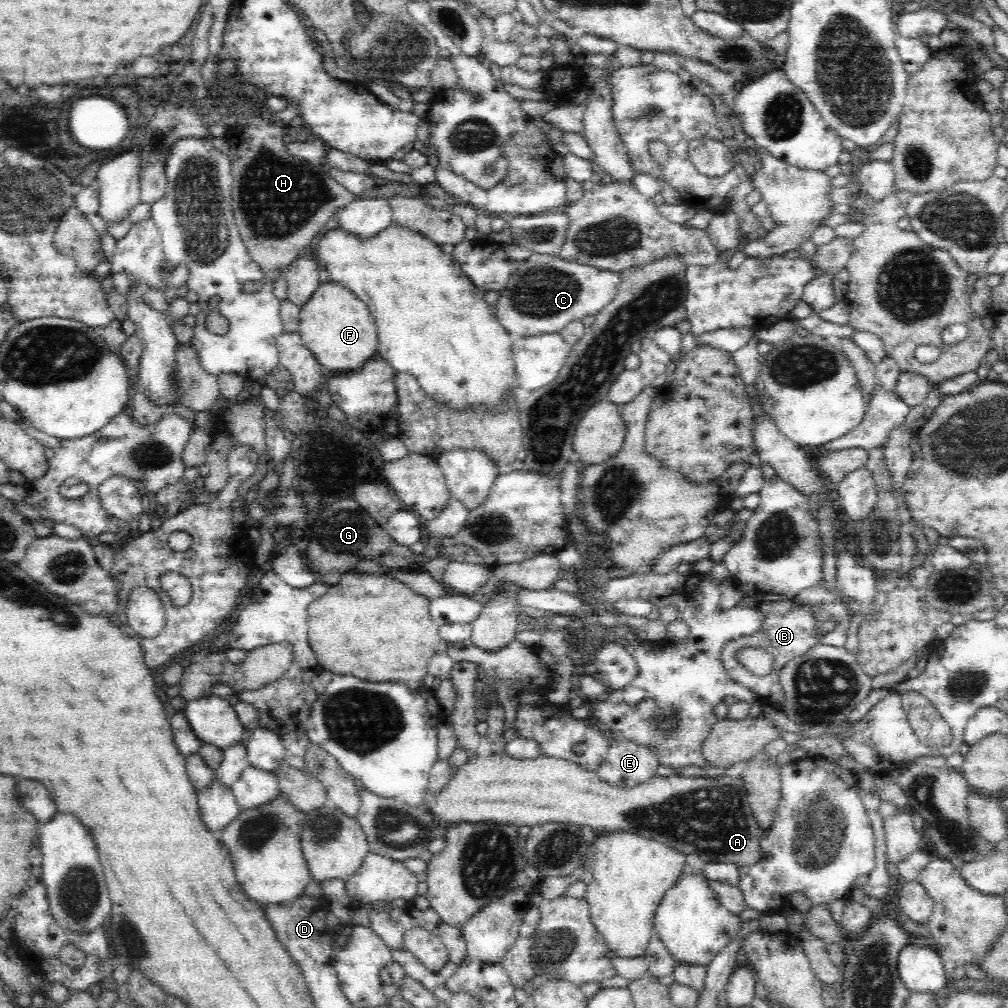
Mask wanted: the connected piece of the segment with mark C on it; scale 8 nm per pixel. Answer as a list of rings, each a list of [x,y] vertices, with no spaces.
[[[532,253],[526,260],[515,262],[509,282],[499,290],[494,314],[511,336],[529,338],[540,334],[560,333],[570,322],[581,321],[586,316],[596,316],[614,300],[621,276],[608,270],[599,270],[581,263],[566,261],[558,255]]]

